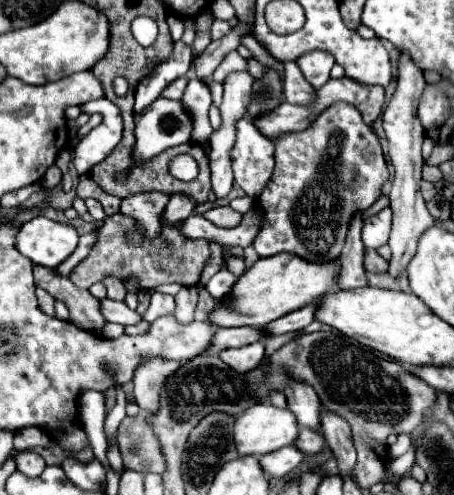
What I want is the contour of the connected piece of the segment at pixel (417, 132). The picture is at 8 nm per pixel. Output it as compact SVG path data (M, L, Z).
M407 51L399 53L399 77L397 77L397 89L383 113L383 129L389 141L389 161L395 167L395 179L393 179L393 187L391 187L391 209L393 209L393 229L391 229L391 237L389 237L389 247L393 251L391 257L391 267L389 267L389 275L397 277L403 273L405 265L411 261L411 257L417 251L417 241L419 235L423 235L423 231L431 225L435 225L435 219L429 215L425 201L421 197L419 191L419 183L421 183L421 167L423 167L423 157L421 157L421 145L425 139L425 131L419 123L417 117L417 105L419 105L419 97L425 89L425 79L423 79L423 71L419 71L419 67L415 67L411 55L407 55Z

